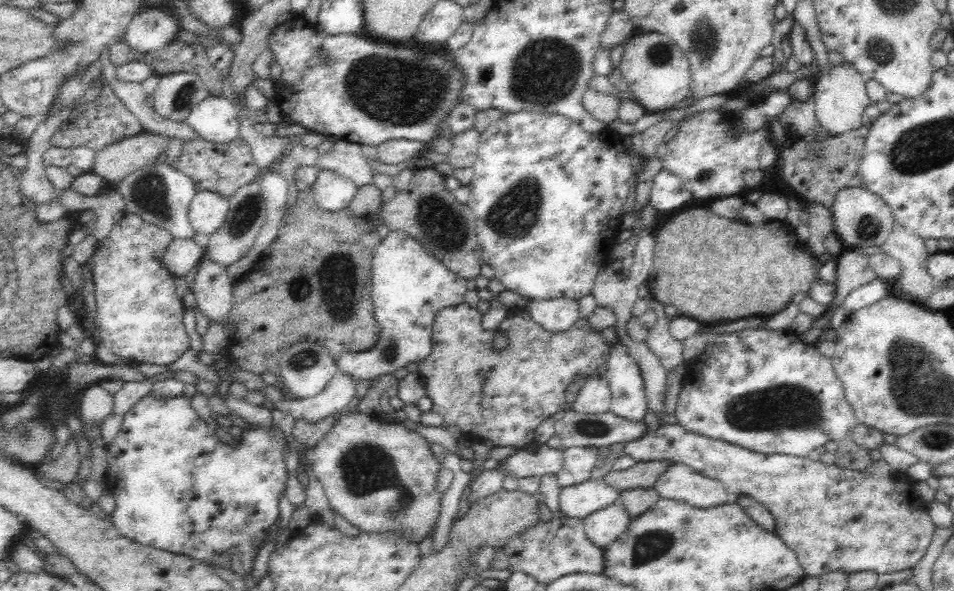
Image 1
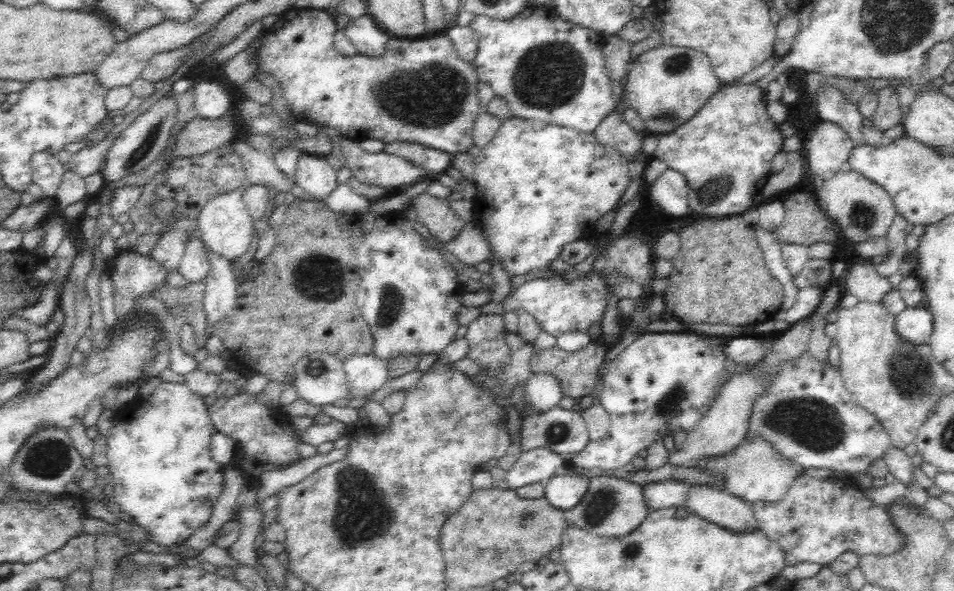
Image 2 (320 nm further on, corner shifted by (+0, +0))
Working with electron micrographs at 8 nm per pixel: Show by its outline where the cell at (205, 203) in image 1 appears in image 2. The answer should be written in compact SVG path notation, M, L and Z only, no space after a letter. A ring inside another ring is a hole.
M247 184L242 185L236 190L219 194L206 201L206 204L201 208L198 218L196 218L201 239L205 242L208 250L231 262L248 252L255 231L254 220L252 220L242 200L242 192L244 192L246 186Z

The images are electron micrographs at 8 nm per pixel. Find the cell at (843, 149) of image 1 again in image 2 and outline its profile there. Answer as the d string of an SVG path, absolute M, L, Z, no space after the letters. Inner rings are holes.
M888 84L877 92L879 95L878 106L874 116L871 118L874 130L884 133L888 128L896 126L904 118L896 87Z

